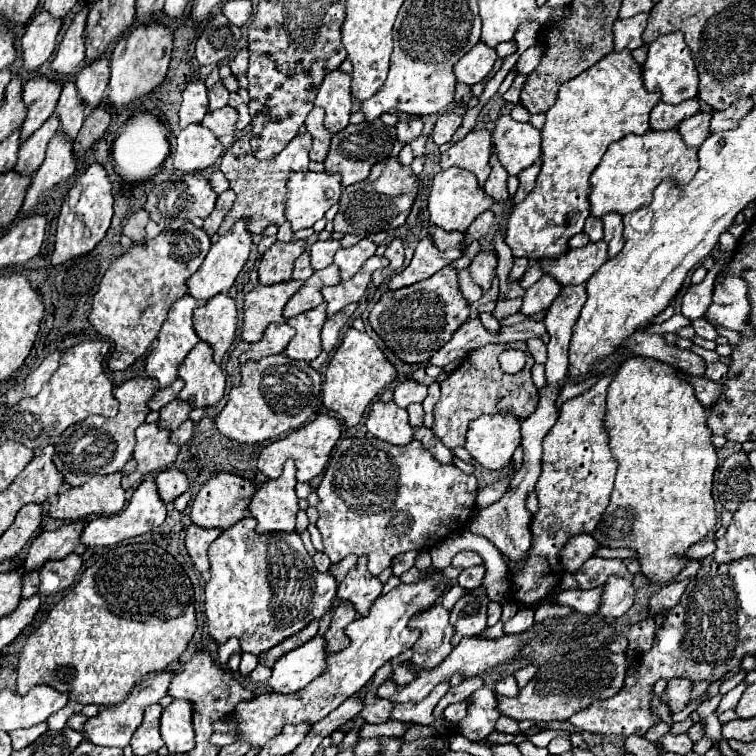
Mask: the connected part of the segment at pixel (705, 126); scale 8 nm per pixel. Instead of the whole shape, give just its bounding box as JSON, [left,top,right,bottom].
[677,111,711,147]

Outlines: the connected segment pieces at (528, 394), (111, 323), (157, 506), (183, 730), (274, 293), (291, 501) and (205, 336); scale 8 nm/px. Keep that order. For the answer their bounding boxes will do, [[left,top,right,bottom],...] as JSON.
[[433,341,537,447],[89,223,211,371],[81,477,165,547],[161,701,195,753],[241,281,303,343],[249,459,299,533],[193,293,237,363]]

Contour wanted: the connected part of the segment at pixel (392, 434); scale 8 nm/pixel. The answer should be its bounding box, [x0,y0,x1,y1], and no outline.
[365,401,413,445]

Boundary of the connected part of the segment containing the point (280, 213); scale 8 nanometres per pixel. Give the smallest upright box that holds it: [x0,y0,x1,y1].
[219,131,311,237]

